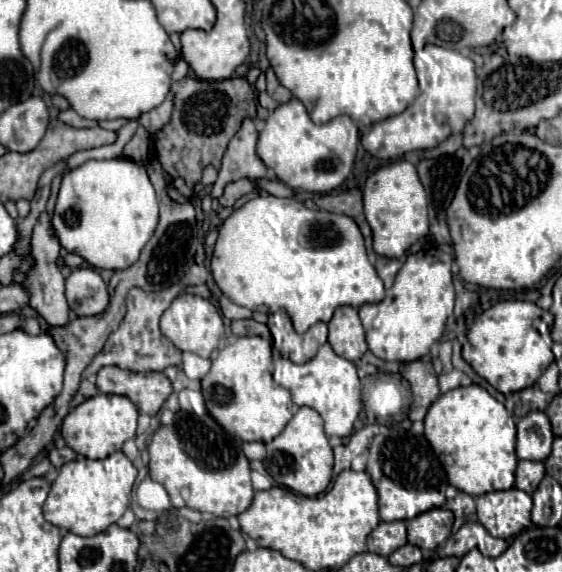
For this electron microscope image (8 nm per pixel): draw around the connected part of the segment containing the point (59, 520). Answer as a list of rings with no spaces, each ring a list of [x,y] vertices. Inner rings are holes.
[[[116,451],[100,461],[78,457],[60,467],[44,503],[44,519],[82,537],[98,535],[124,515],[130,505],[134,481],[136,467],[122,451]]]

